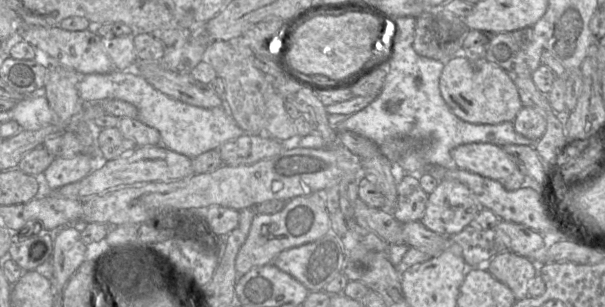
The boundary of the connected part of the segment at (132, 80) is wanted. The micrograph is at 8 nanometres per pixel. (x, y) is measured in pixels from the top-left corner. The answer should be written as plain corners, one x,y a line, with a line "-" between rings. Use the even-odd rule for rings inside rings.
114,69
104,74
80,75
78,92
85,104
99,103
106,99
119,99
131,103
138,110
137,118
159,131
162,145
191,159
209,150
218,149
224,143
244,134
225,105
203,108
181,102
155,89
134,69

